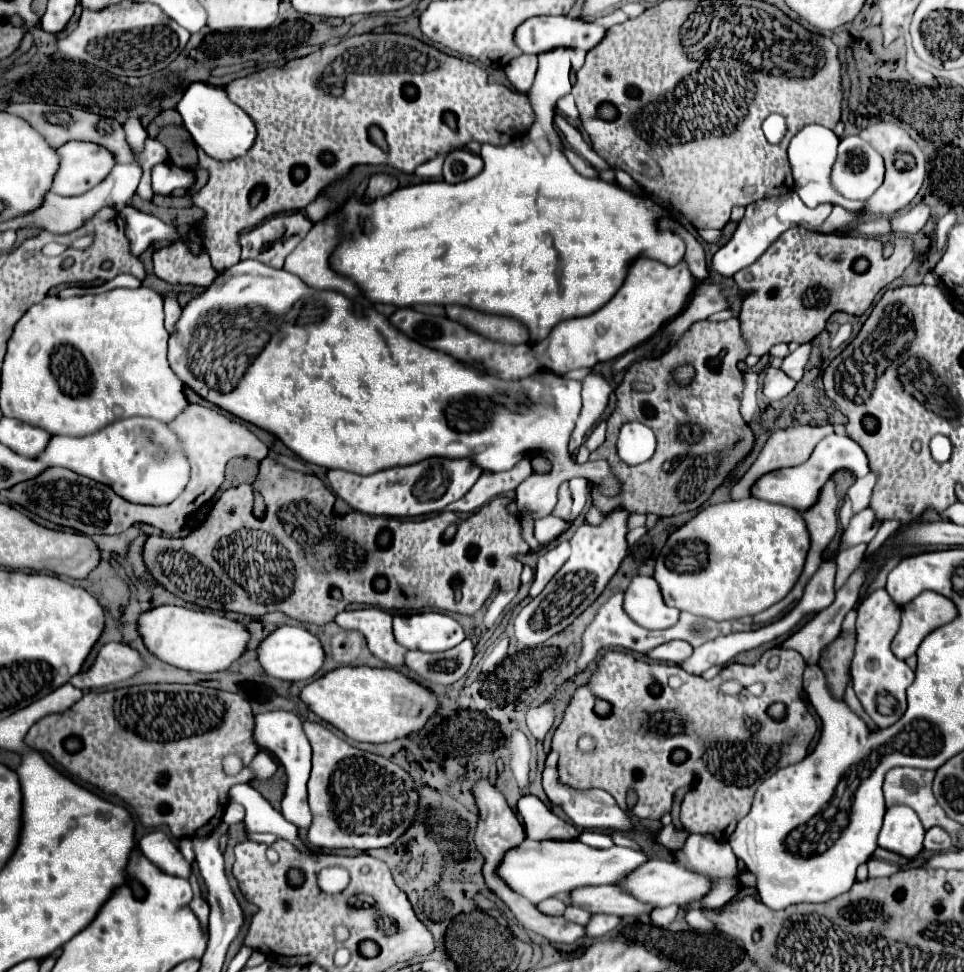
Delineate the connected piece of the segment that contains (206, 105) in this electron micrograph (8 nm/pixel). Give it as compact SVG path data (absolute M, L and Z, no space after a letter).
M193 82L183 94L181 102L183 102L183 124L187 132L211 158L231 160L235 156L245 154L253 144L255 140L253 120L227 98L223 88L217 88L205 82Z

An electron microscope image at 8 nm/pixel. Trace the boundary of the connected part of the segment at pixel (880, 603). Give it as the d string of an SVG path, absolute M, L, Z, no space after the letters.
M877 588L857 606L857 646L851 664L853 690L869 718L879 728L893 726L905 714L907 710L905 690L911 686L915 678L913 670L903 660L895 658L889 646L899 630L899 618L901 618L899 606L893 602L885 588Z

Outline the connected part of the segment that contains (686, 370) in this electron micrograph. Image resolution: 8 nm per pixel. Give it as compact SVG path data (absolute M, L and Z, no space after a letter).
M685 364L685 366L679 366L675 372L673 372L673 380L679 384L679 386L689 386L689 382L693 382L695 378L695 368L691 364Z

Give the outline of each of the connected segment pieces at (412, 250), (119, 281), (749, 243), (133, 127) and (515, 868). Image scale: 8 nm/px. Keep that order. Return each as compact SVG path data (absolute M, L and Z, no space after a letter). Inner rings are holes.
M553 48L549 52L539 54L539 70L535 76L535 82L531 86L531 90L527 92L529 102L535 110L535 122L531 126L531 130L527 134L523 134L521 138L515 138L513 142L505 144L505 146L495 146L495 144L483 144L481 148L481 158L485 162L483 172L477 178L471 178L469 182L459 182L457 186L447 184L447 182L425 182L425 184L415 184L415 186L405 186L405 188L397 188L397 192L381 196L377 200L373 200L371 204L363 202L363 198L351 198L345 202L343 206L343 214L345 220L339 226L339 246L333 250L331 258L329 258L329 266L333 270L337 270L337 274L343 274L345 278L349 278L359 290L361 296L367 298L371 304L391 304L397 308L409 308L415 304L439 304L439 306L449 306L449 304L459 304L459 306L469 306L473 310L485 312L485 314L495 314L495 316L509 316L517 322L521 322L523 326L527 326L529 330L529 342L541 342L545 336L549 336L549 332L553 330L553 326L557 326L561 320L569 320L569 318L577 318L577 316L589 316L595 310L603 308L619 290L619 286L623 284L625 276L627 276L627 268L629 264L639 258L639 256L647 256L653 260L663 262L665 266L675 266L683 260L685 254L685 244L683 240L673 234L673 232L659 232L657 230L657 220L661 216L667 216L667 212L657 206L653 200L649 198L639 198L633 196L631 192L623 190L617 184L609 184L605 180L599 178L583 178L579 172L575 172L575 168L569 164L569 160L565 158L563 148L561 148L561 138L553 126L551 116L555 116L555 104L559 98L567 96L571 92L571 62L569 62L569 50L567 48ZM569 248L569 272L565 276L563 270L563 256L565 250Z
M121 274L121 276L109 280L109 282L103 284L103 286L107 286L109 290L111 290L111 288L117 288L117 286L123 286L123 288L137 288L137 286L141 286L141 280L135 278L135 276L131 276L131 274Z
M793 190L789 194L781 194L781 196L773 196L773 198L765 198L761 202L749 204L745 208L745 216L741 218L731 240L715 252L711 266L709 266L711 272L731 278L735 272L751 266L779 238L779 234L783 230L787 230L789 226L805 226L809 230L815 230L831 214L831 208L833 208L831 204L821 204L811 210L801 202L801 198Z
M136 118L128 119L123 122L123 128L125 128L125 138L127 138L129 146L133 148L133 152L143 152L147 131L141 121Z
M525 840L517 848L505 852L501 864L497 866L497 876L515 892L525 896L529 902L539 904L545 898L571 892L577 886L615 886L619 878L635 870L647 856L631 848L613 846L609 850L589 848L579 840L559 842L559 840Z

